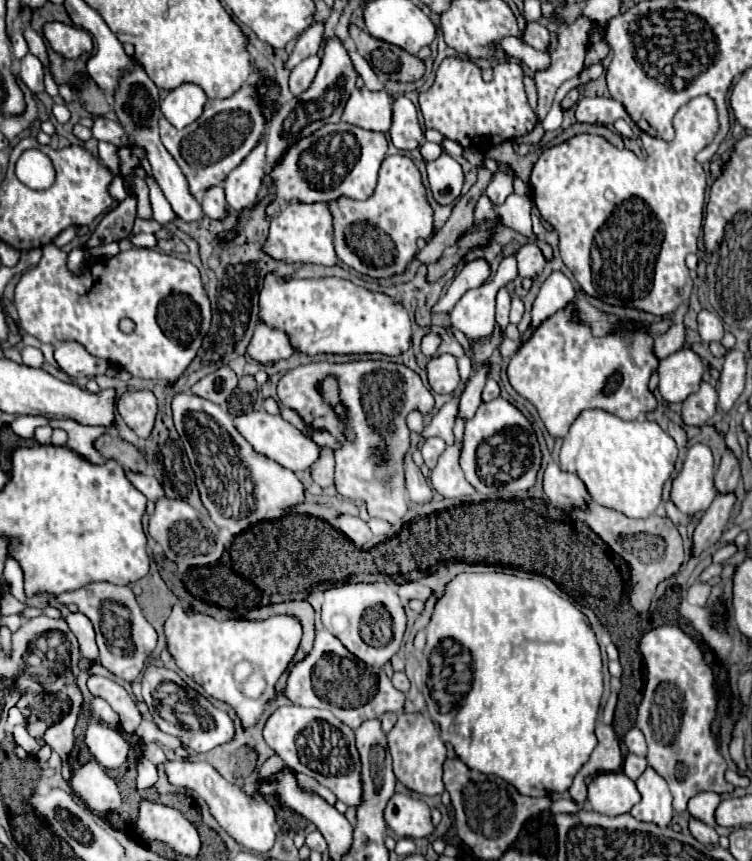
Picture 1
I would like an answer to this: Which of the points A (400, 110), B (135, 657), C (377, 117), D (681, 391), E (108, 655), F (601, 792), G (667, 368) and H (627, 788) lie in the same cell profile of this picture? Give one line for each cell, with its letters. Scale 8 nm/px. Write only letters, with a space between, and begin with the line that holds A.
A
B E
C
D G
F H

